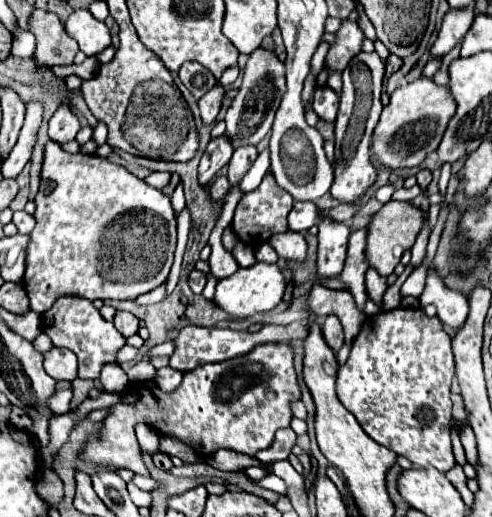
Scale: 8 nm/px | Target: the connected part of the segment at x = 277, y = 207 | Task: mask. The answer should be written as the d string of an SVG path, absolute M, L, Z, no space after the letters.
M267 173L261 181L261 185L251 191L251 193L245 193L241 197L241 201L237 203L237 209L235 209L235 217L233 217L233 231L235 235L239 237L239 241L247 243L249 247L257 249L259 247L259 241L269 241L271 235L275 233L281 233L281 231L289 231L287 227L287 215L291 211L291 205L293 205L293 199L291 195L287 195L287 191L283 191L277 183L275 183L275 177L273 173Z

